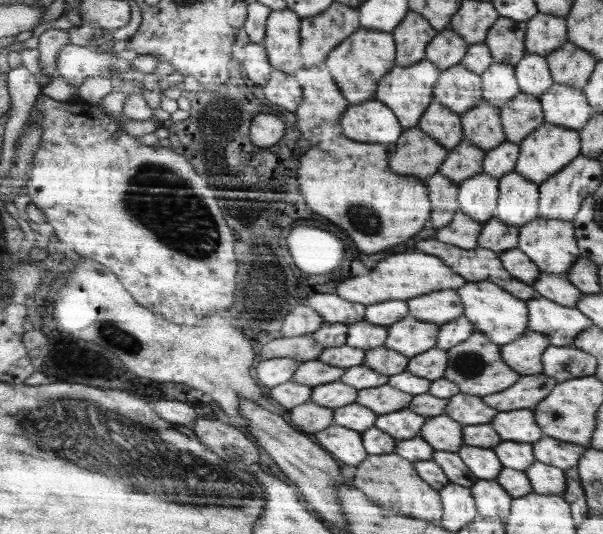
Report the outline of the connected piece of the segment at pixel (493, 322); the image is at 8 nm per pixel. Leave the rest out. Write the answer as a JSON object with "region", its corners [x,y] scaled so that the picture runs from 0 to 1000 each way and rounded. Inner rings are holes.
{"region":[[[804,524],[794,528],[774,528],[768,539],[761,539],[771,562],[771,596],[784,599],[791,620],[798,620],[814,633],[813,637],[828,648],[851,642],[851,637],[862,633],[867,622],[876,618],[874,592],[877,592],[876,573],[871,573],[871,562],[851,554],[829,534],[818,532],[816,526]]]}

